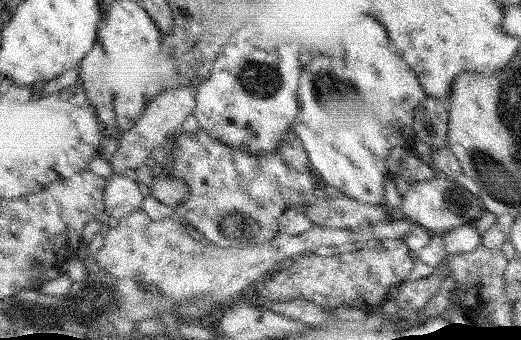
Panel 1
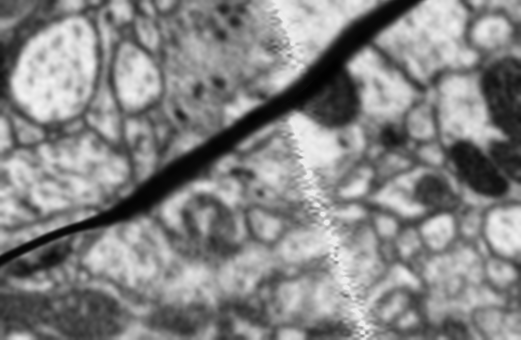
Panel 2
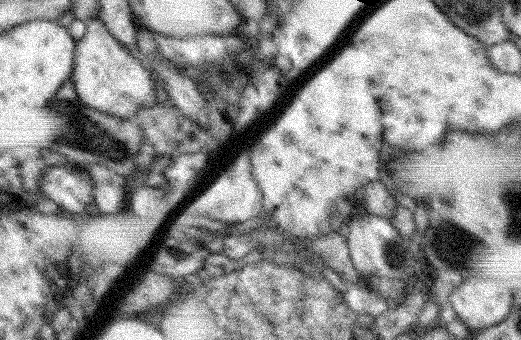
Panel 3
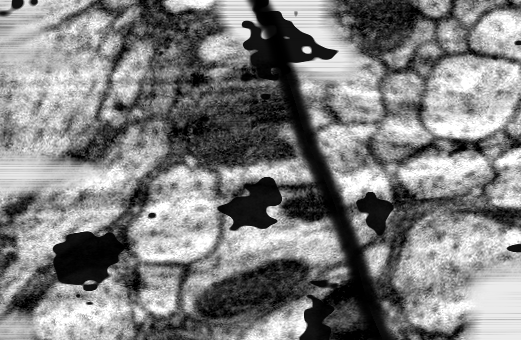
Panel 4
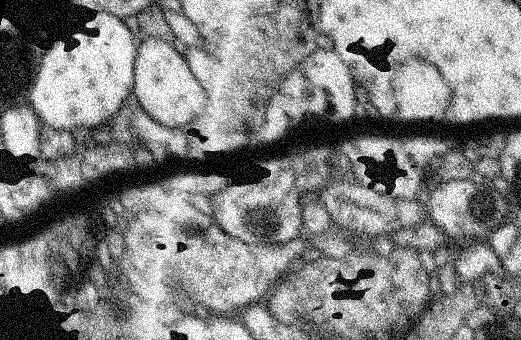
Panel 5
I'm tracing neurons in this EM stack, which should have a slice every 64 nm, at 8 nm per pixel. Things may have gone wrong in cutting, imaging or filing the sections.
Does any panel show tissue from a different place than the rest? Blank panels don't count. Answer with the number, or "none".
4

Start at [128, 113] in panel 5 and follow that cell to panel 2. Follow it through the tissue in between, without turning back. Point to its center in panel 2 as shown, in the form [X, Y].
[139, 136]

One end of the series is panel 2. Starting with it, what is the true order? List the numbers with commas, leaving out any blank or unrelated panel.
2, 1, 5, 3

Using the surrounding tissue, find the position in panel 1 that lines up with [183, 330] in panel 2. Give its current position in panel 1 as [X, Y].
[201, 302]

